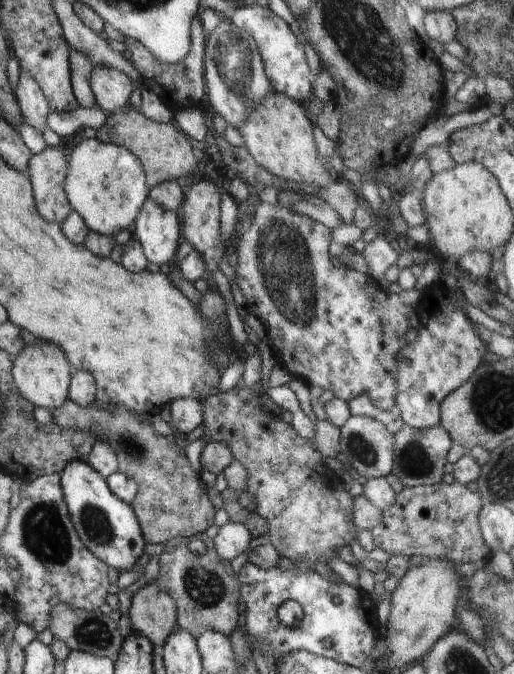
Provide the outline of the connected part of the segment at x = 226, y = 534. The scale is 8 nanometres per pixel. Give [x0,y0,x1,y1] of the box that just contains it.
[213,522,251,561]

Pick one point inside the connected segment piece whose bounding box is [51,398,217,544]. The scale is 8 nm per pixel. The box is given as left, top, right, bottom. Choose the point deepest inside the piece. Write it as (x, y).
(171, 501)

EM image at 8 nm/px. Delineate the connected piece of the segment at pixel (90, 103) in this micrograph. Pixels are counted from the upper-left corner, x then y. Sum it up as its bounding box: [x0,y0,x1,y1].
[69,49,96,108]

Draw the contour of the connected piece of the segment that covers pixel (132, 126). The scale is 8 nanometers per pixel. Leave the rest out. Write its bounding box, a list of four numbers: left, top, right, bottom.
[96,105,198,187]

